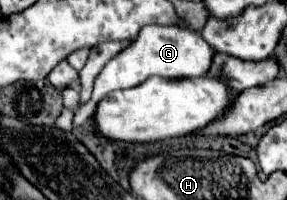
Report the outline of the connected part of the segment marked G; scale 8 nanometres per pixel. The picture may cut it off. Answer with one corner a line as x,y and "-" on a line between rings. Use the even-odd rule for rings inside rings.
146,25
138,33
136,41
132,41
126,49
122,49
116,57
112,57
100,75
94,81
94,91
90,100
82,104
73,119
73,128
82,126
94,113
98,101
114,91
114,89
128,89
134,85
140,85
150,75
170,77
170,79
186,79
186,77
204,77
210,61
212,61
212,49
202,39
200,33
190,31
180,25

